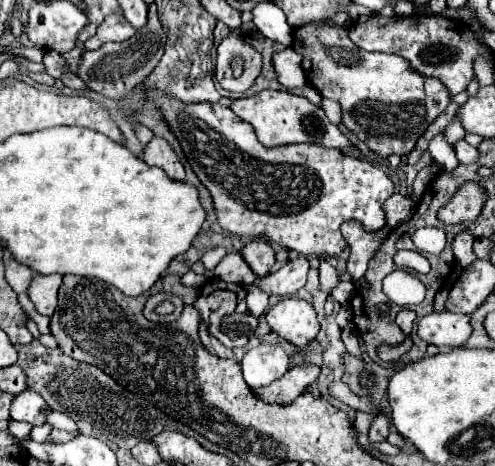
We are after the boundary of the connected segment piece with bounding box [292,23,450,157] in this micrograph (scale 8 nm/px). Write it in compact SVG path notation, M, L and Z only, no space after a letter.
M308 25L294 29L294 43L292 49L302 55L302 67L306 73L308 83L326 99L340 103L342 109L342 123L350 133L354 133L362 143L368 145L370 151L378 153L380 157L390 155L410 155L418 137L426 131L426 127L446 109L450 103L448 89L430 77L416 73L406 59L400 55L388 53L368 53L356 47L350 39L346 29L336 29L330 25Z

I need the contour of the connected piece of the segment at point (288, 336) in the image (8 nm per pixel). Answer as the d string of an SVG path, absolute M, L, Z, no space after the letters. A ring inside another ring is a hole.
M288 297L276 303L266 313L266 321L274 333L296 347L308 345L320 329L314 307L298 297Z

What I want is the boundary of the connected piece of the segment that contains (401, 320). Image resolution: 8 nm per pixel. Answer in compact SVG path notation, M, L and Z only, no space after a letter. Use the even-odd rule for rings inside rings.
M403 308L396 316L395 322L404 332L405 335L409 335L413 329L413 325L416 319L414 311Z

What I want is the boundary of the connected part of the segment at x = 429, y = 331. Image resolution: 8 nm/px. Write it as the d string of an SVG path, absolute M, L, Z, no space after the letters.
M442 311L442 313L430 313L418 321L416 335L432 343L436 347L460 347L468 341L472 329L470 329L470 317L462 313Z

